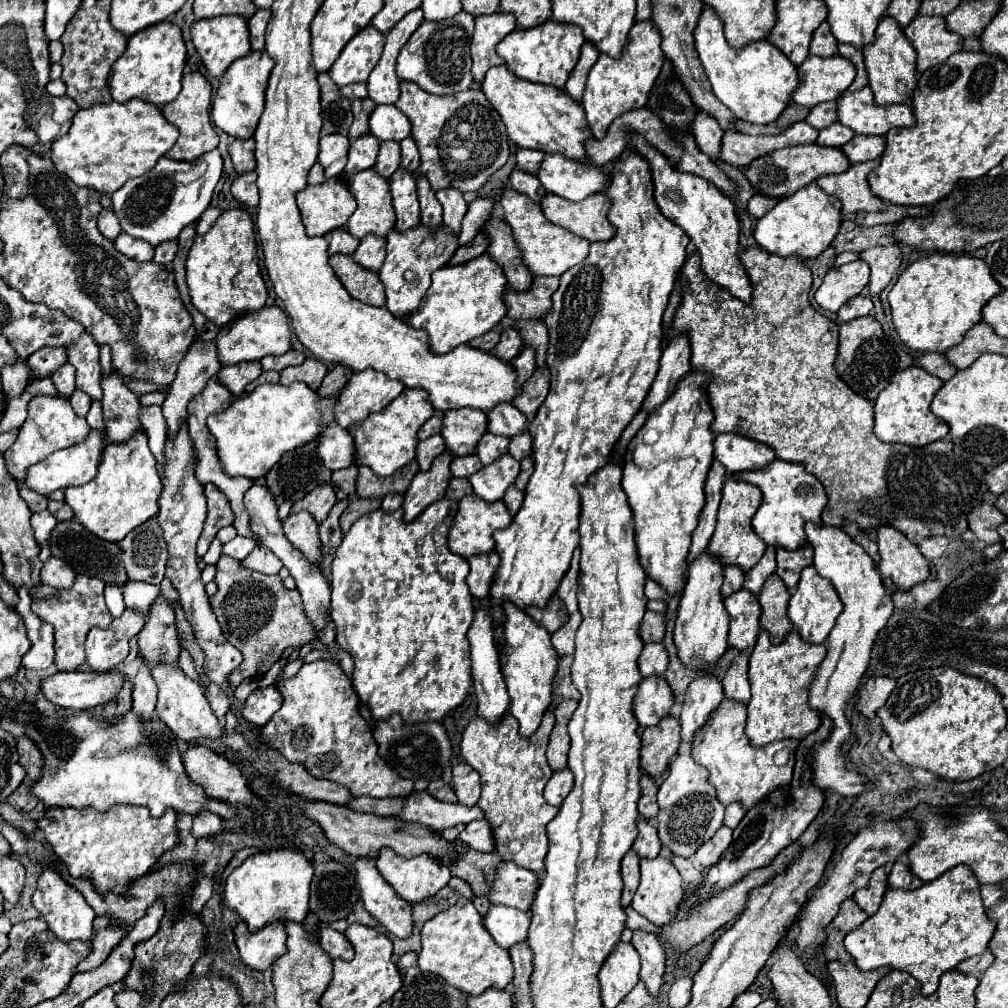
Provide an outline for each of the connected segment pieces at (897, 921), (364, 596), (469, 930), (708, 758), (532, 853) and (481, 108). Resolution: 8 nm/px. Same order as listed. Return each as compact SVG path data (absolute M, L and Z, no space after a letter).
M959 864L939 878L935 878L929 884L923 884L917 890L887 890L883 896L883 902L879 910L869 916L859 928L849 932L845 936L845 950L853 956L855 966L861 972L875 970L881 966L889 966L893 970L903 970L911 974L917 982L921 982L921 992L925 996L931 996L937 986L941 974L953 970L959 962L979 956L987 950L987 944L995 932L995 922L987 918L981 896L979 896L979 884L975 882L975 876L967 866Z
M443 498L411 524L403 522L403 510L391 514L375 510L351 526L335 552L331 568L335 642L351 654L355 662L353 688L375 720L399 714L403 722L441 722L469 692L471 662L465 634L473 618L473 598L465 582L469 574L467 560L451 554L447 548L451 514L455 516L455 510L457 502Z
M463 900L463 904L451 906L447 912L437 914L421 928L419 968L423 972L441 976L447 984L469 996L479 996L487 988L505 990L505 986L513 980L509 952L497 946L491 934L487 934L481 924L481 914L469 900Z
M749 650L739 654L731 662L725 678L721 680L727 698L723 698L723 702L715 708L715 712L711 712L711 718L695 732L693 758L709 770L709 780L715 786L717 796L723 804L741 802L749 810L757 802L765 800L777 786L783 786L783 788L789 786L793 778L795 754L791 754L785 766L777 766L773 762L773 756L783 748L789 748L791 752L795 752L795 748L799 746L799 740L775 740L761 748L755 748L749 742L749 738L745 736L745 706L743 706L743 702L747 704L751 698L749 680L747 680L747 662L749 662Z
M555 704L547 708L547 712L543 714L543 722L527 738L519 736L519 726L511 712L503 714L503 718L495 724L475 714L469 718L461 740L463 762L473 766L481 776L483 790L477 806L485 812L485 818L493 826L495 848L501 860L513 860L519 866L533 870L537 874L545 870L543 860L549 848L545 826L559 812L557 806L547 804L543 798L543 788L553 774L545 760L545 748L555 724L553 710Z
M403 80L395 106L411 120L411 136L421 154L419 172L427 176L433 190L457 188L461 192L477 192L509 158L507 128L481 88L469 88L453 96L435 96L421 90L415 82Z

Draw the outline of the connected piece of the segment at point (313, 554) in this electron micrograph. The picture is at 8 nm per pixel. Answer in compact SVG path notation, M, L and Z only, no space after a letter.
M307 510L289 514L283 522L283 532L295 548L299 548L309 562L321 562L321 540L317 534L317 522Z

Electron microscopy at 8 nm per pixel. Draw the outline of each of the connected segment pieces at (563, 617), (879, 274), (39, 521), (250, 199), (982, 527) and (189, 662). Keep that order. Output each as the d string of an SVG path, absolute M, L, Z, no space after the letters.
M553 594L553 598L547 602L545 608L527 606L525 612L527 612L537 624L541 624L543 628L547 628L549 632L559 630L559 626L563 626L563 622L567 622L567 614L569 614L557 594Z
M897 244L891 246L879 246L879 248L869 248L859 254L859 260L867 262L871 268L871 282L869 290L871 294L879 294L893 278L901 264L901 250Z
M47 510L37 512L37 514L31 516L31 526L33 526L33 530L35 530L35 538L37 538L37 542L41 544L39 559L42 562L45 562L47 558L51 556L51 552L47 550L47 538L49 538L51 530L55 528L55 524L57 524L57 520L55 520L53 514L49 514Z
M255 170L251 172L245 172L245 174L239 174L233 184L231 184L231 194L235 196L235 200L239 200L241 204L247 204L247 206L257 206L259 202L259 194L257 194L257 186L255 186Z
M983 502L981 506L973 508L967 516L969 522L969 530L977 536L977 540L985 542L985 544L995 544L999 542L999 534L997 534L997 526L1005 520L1005 516L993 506Z
M181 650L181 656L179 656L179 668L181 668L191 680L195 680L195 682L201 684L201 678L199 678L199 674L197 674L197 670L195 670L193 658L191 658L191 654L189 654L187 650Z

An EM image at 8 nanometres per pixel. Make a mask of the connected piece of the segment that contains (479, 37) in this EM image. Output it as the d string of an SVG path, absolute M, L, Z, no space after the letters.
M495 12L491 16L477 16L475 18L475 32L471 38L471 58L473 58L473 80L481 84L485 72L491 66L503 64L503 60L495 54L495 46L517 28L513 14Z

